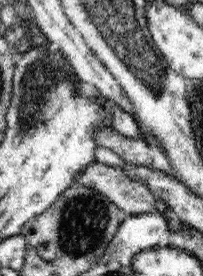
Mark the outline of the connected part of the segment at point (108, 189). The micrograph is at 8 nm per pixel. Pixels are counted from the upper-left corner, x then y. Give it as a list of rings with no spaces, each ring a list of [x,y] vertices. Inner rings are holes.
[[[96,161],[94,164],[90,164],[90,166],[78,176],[75,186],[76,185],[82,185],[102,192],[102,194],[104,194],[121,211],[126,212],[128,216],[148,214],[150,212],[161,214],[165,218],[167,229],[169,232],[173,232],[173,234],[182,232],[187,226],[187,224],[165,204],[164,200],[157,198],[152,190],[148,189],[148,185],[146,185],[142,179],[132,177],[130,173],[124,171],[122,168],[108,166]]]

